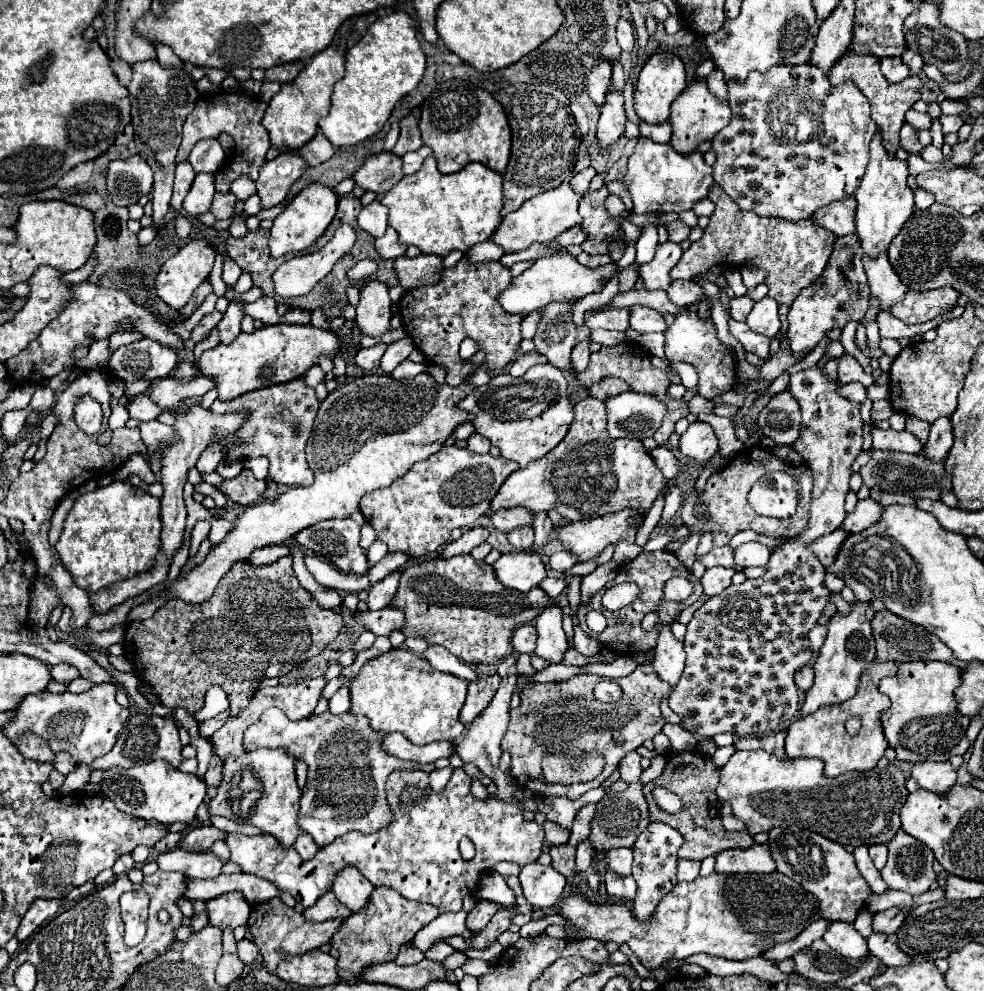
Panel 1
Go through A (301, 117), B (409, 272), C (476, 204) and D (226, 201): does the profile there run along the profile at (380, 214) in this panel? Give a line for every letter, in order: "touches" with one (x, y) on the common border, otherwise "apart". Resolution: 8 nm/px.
A: apart
B: apart
C: touches (388, 212)
D: apart

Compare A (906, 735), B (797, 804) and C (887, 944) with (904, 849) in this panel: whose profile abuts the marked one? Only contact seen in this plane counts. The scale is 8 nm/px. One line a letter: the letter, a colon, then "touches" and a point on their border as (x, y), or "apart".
A: apart
B: touches (893, 835)
C: apart

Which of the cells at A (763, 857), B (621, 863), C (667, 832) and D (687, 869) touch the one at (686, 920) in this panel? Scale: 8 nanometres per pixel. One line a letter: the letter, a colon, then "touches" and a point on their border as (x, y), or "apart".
A: touches (744, 873)
B: apart
C: touches (653, 911)
D: touches (687, 880)

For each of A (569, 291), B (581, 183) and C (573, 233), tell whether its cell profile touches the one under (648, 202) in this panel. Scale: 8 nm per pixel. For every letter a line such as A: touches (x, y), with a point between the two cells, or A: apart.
A: apart
B: apart
C: apart

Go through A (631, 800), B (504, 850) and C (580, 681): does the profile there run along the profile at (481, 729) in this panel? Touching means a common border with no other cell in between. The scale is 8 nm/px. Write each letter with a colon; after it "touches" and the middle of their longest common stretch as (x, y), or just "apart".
A: apart
B: touches (504, 800)
C: touches (505, 731)

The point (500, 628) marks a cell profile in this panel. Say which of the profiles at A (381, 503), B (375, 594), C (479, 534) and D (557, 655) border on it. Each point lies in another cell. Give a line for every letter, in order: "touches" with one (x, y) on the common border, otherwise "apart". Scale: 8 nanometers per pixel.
A: touches (421, 559)
B: touches (397, 590)
C: touches (451, 558)
D: touches (545, 608)

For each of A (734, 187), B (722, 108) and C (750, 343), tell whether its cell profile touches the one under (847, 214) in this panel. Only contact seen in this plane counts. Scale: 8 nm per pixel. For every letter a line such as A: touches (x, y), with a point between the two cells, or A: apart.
A: touches (831, 203)
B: apart
C: apart

